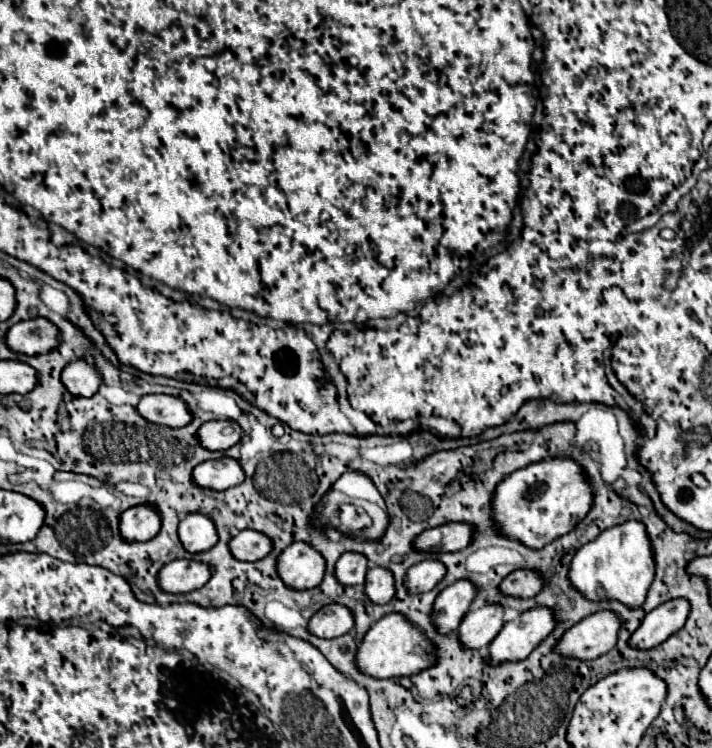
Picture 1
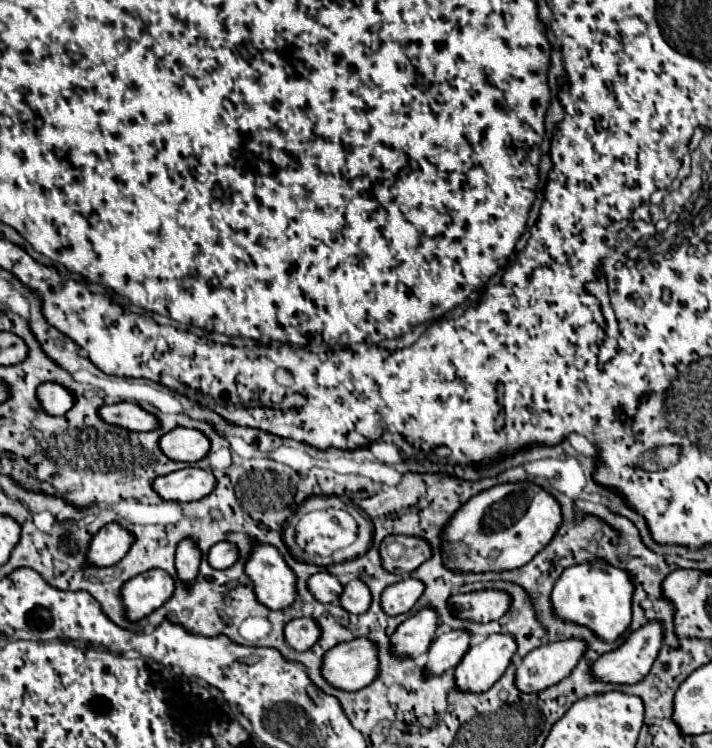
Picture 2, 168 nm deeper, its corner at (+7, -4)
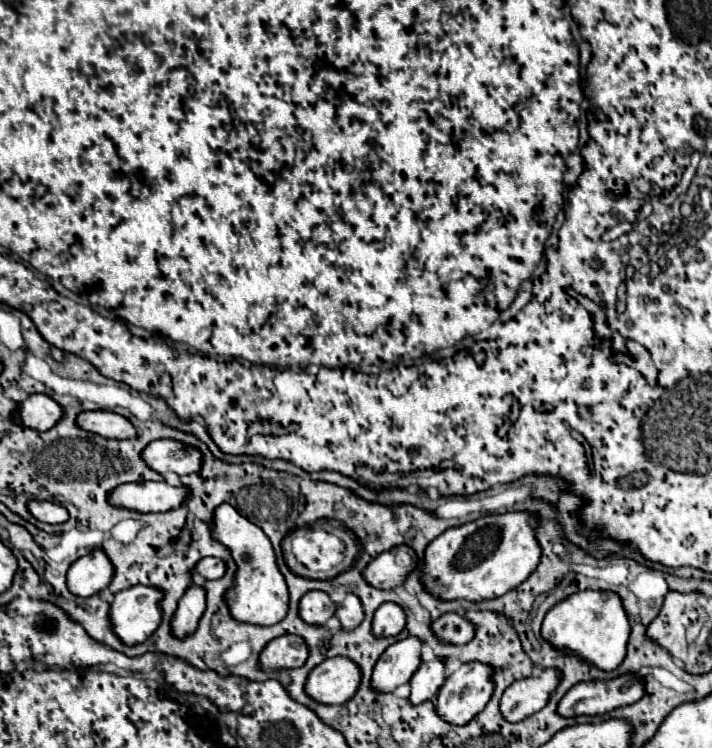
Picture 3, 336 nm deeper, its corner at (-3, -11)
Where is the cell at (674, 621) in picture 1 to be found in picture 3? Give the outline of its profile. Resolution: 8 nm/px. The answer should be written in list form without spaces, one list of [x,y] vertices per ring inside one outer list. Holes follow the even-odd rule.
[[[624,675],[610,681],[578,683],[558,703],[556,713],[562,717],[580,715],[604,715],[612,709],[636,703],[644,695],[644,685],[632,675]]]

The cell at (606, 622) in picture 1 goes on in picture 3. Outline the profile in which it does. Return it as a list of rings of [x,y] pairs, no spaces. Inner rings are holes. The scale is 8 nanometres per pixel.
[[[544,669],[532,677],[514,681],[514,685],[510,685],[500,699],[502,719],[518,723],[530,717],[532,713],[540,711],[548,703],[556,685],[558,685],[558,671],[554,669]]]

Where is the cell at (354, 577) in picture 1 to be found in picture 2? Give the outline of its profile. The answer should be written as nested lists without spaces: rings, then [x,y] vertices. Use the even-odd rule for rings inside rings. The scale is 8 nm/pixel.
[[[330,572],[314,574],[308,580],[308,588],[320,602],[338,602],[344,592],[344,586],[340,584],[340,580]]]

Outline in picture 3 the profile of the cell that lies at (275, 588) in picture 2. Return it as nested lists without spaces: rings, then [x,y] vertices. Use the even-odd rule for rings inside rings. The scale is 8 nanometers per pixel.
[[[222,503],[214,509],[212,515],[212,539],[226,545],[236,563],[234,585],[226,591],[224,601],[230,611],[230,617],[240,623],[252,625],[274,625],[284,619],[288,611],[288,591],[282,573],[276,567],[274,551],[266,533],[242,517],[232,505]]]

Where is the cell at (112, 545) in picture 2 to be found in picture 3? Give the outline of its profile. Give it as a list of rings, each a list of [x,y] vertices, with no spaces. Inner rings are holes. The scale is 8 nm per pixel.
[[[96,549],[70,565],[66,573],[66,585],[68,591],[76,597],[92,597],[108,587],[112,575],[114,567],[110,559]]]

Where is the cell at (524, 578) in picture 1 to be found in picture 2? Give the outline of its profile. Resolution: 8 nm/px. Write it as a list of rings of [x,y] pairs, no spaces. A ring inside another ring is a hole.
[[[478,590],[468,594],[456,594],[448,600],[450,608],[468,620],[490,622],[504,616],[512,604],[510,594],[502,590]]]

